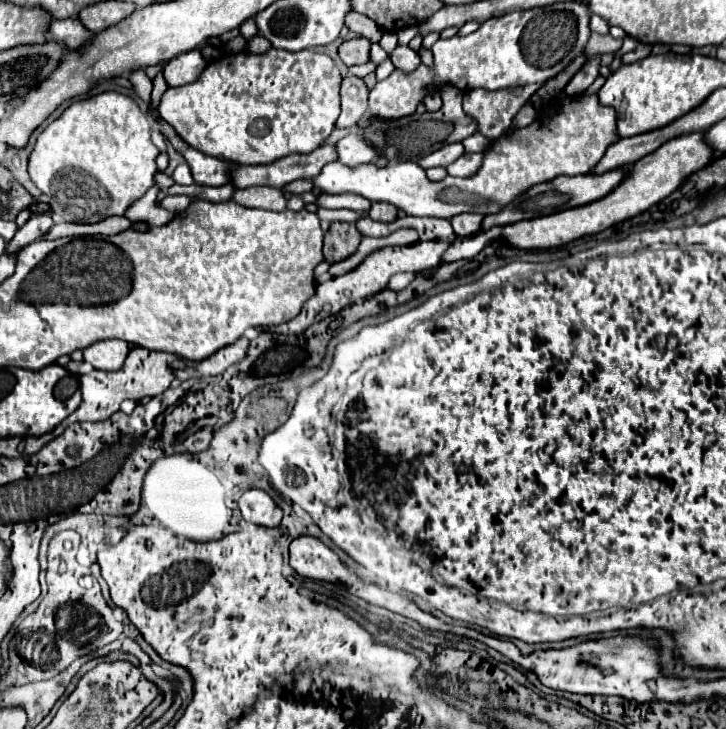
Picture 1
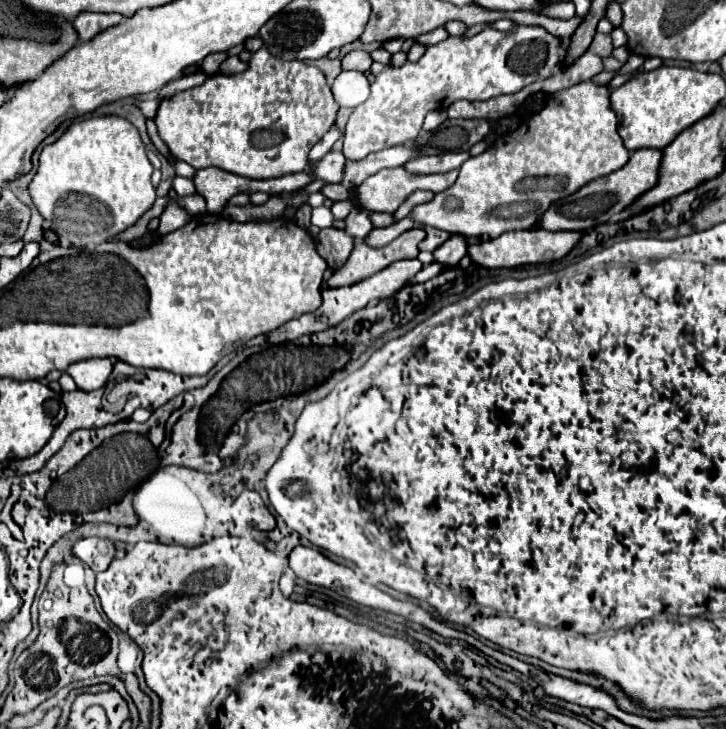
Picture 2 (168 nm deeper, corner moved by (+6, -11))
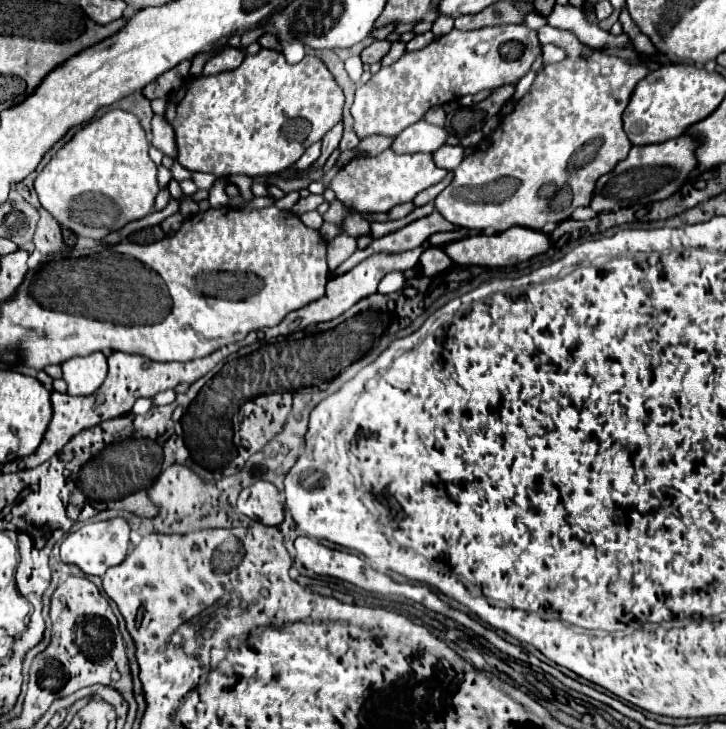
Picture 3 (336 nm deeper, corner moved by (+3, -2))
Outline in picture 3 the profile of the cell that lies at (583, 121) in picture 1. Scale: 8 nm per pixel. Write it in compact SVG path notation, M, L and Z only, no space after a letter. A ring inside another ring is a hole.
M550 25L540 27L538 37L540 41L550 41L562 47L566 51L566 59L556 65L548 65L540 75L536 75L528 93L514 101L514 111L506 115L500 127L456 167L452 183L434 201L442 217L458 227L478 229L482 233L490 231L490 235L498 235L516 225L540 231L548 221L564 221L574 213L576 207L590 205L596 181L610 173L618 161L626 159L632 147L622 129L622 113L636 85L648 75L648 67L606 55L600 49L580 43L574 33L554 29ZM564 193L568 195L566 207L554 209L552 201L558 201Z

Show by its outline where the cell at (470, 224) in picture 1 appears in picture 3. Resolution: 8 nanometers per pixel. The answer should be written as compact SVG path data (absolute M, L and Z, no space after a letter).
M428 247L418 263L420 263L420 275L424 277L436 277L438 273L442 273L452 265L450 257L446 257L442 247Z

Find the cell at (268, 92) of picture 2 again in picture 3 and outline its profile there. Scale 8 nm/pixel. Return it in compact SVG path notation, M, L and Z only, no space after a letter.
M260 49L256 55L246 55L234 71L190 79L167 100L166 119L176 133L178 163L188 171L222 175L276 175L292 167L302 153L320 141L338 119L342 119L344 93L322 59L306 55L300 63L286 63L284 55L270 49Z

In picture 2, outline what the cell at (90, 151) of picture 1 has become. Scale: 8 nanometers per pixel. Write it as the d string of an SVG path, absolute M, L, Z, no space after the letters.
M89 116L75 120L63 132L63 136L45 146L39 156L39 168L29 184L29 194L47 226L73 246L89 246L111 240L115 234L127 230L137 222L137 218L153 206L155 188L151 184L153 166L145 154L145 144L139 130L121 116Z

